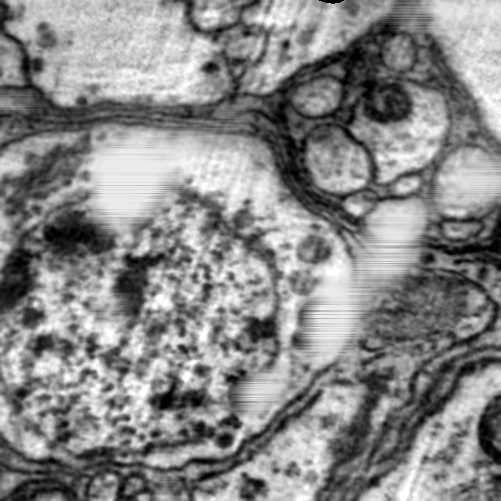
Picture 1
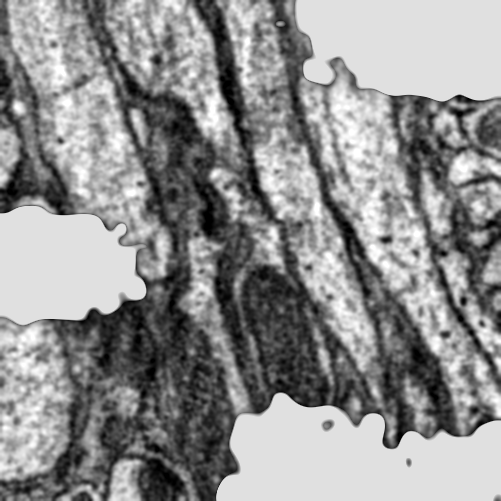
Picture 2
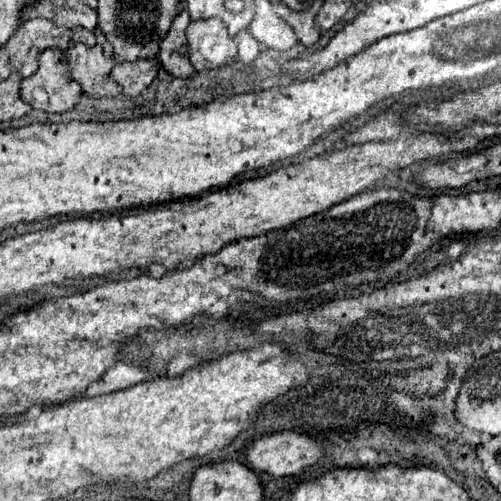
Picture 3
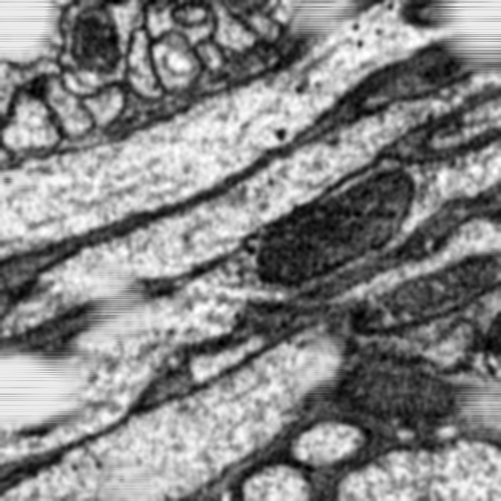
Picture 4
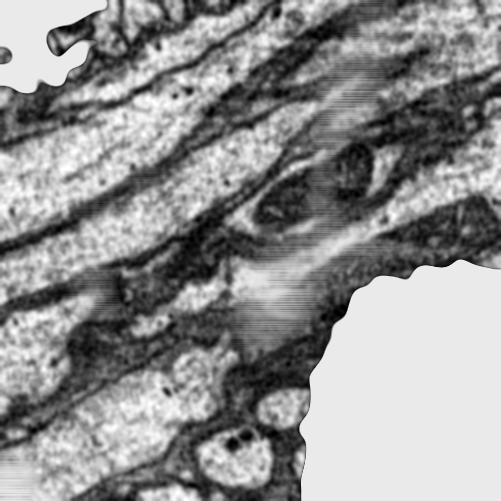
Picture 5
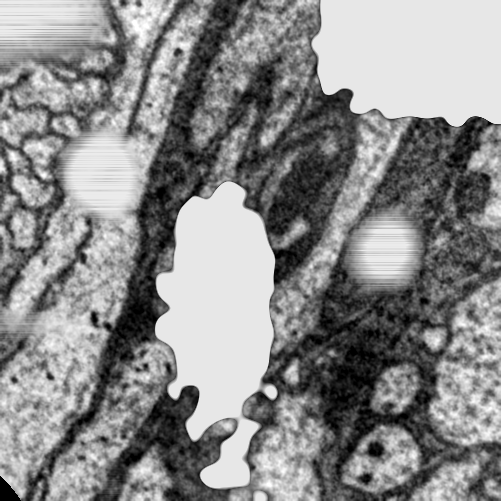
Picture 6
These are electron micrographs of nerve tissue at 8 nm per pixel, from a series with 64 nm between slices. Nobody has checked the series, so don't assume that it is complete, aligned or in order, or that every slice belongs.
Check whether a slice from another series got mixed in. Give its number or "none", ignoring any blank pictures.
1

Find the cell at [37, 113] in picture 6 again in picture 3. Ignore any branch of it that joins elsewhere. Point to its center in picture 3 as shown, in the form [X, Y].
[207, 0]

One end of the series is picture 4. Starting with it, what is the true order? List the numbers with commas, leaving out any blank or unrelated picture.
4, 3, 2, 5, 6

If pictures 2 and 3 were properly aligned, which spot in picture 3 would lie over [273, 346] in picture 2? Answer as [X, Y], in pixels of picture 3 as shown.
[344, 258]

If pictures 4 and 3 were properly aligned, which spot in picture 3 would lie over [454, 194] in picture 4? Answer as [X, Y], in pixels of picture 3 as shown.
[461, 231]

